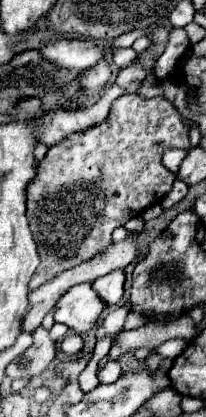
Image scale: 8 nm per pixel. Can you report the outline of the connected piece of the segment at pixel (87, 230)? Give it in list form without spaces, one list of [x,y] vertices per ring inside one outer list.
[[[124,94],[114,100],[110,118],[104,120],[100,126],[90,128],[88,132],[74,134],[58,146],[50,146],[46,158],[38,162],[36,180],[28,186],[26,216],[32,228],[36,228],[40,214],[40,266],[30,280],[30,292],[50,282],[60,272],[104,252],[108,244],[112,244],[110,234],[114,228],[124,226],[130,218],[142,214],[148,206],[160,204],[164,200],[176,180],[176,174],[162,164],[164,152],[170,148],[190,148],[188,128],[182,124],[180,114],[162,96],[144,100],[138,94]]]

